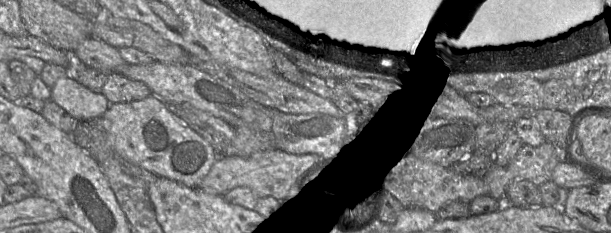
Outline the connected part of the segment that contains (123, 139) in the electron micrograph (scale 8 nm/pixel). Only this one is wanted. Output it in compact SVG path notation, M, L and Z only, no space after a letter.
M152 94L143 100L110 104L103 119L115 153L157 177L195 188L217 159L214 148L202 136L176 119L168 105Z

